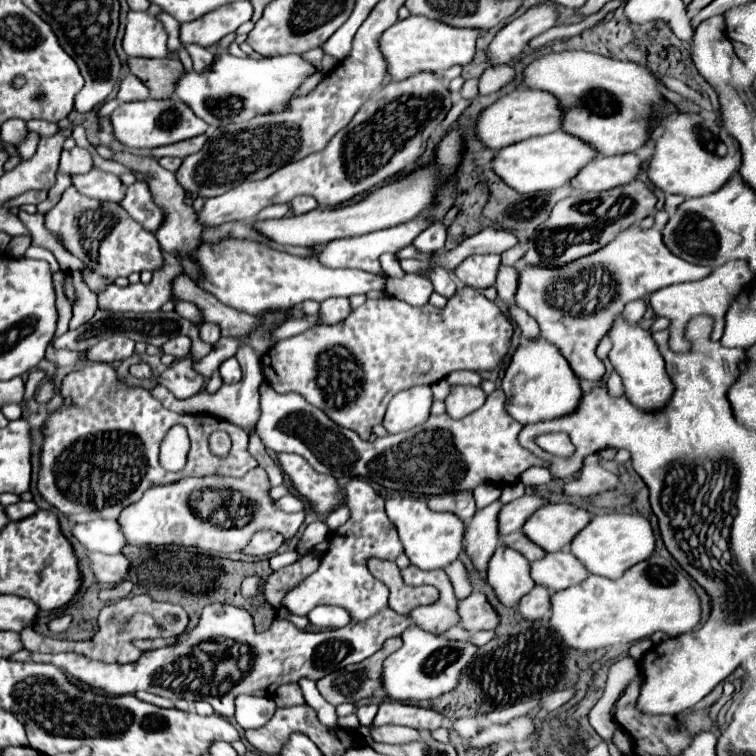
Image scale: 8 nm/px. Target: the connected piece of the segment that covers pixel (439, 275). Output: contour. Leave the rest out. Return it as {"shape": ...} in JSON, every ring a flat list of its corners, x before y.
{"shape":[[434,270,430,276,430,282,432,282,432,286,434,286,434,290,438,292,438,294,442,294,442,296,452,296,452,292,456,292,456,288,458,288,458,284,454,282,454,278,448,274,448,272,442,272,442,270]]}

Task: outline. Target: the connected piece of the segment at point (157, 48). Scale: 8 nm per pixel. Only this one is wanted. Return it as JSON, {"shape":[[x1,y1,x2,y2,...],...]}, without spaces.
{"shape":[[128,12,126,32,122,40,122,48,128,56,142,56,142,58,164,58,168,34,162,22,148,12]]}

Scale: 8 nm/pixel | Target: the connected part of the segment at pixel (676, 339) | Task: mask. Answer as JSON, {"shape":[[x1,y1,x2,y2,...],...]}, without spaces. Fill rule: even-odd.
{"shape":[[732,260,720,268,714,268,706,278,696,280,696,282,682,282,682,284,672,284,666,288,660,288,654,292,652,300,650,300,650,308,654,310,654,316,658,318,668,318,670,320,670,350,682,354,688,352,691,343,684,336,684,326,690,318,698,316,698,314,708,314,716,320,716,340,720,340,722,330,724,330,724,314,730,308,730,304,736,300,736,296,740,296,740,292,744,290,746,284,750,284,748,278,748,262,746,260]]}

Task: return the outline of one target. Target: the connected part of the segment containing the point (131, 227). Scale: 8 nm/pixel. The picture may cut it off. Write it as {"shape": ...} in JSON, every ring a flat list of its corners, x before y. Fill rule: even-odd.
{"shape":[[68,188,62,200,46,214,46,228,54,234,60,234,66,250,90,266,90,270,84,272,84,278,94,292,114,282,118,276,128,276,132,272,144,270,154,272,164,264,156,236,136,224,120,204,92,200,82,196,76,188]]}

